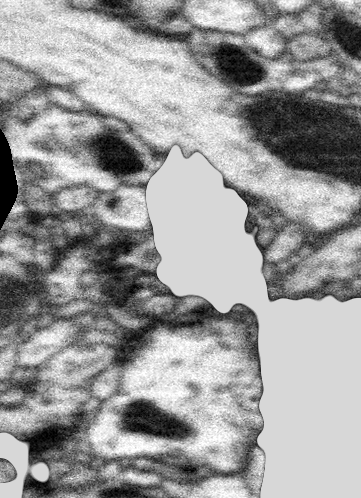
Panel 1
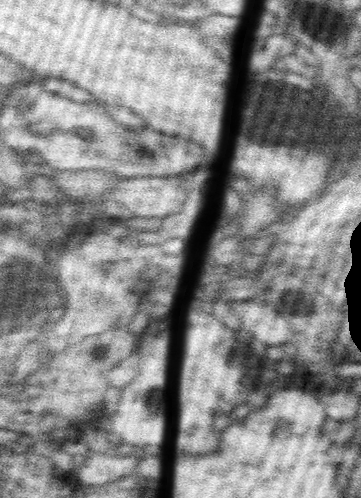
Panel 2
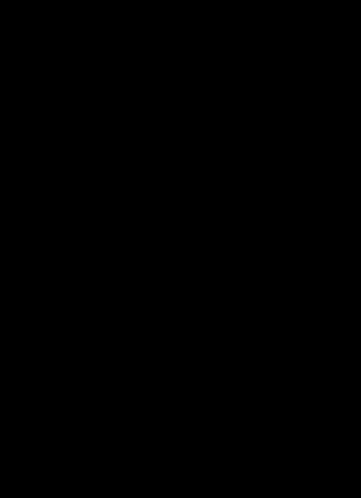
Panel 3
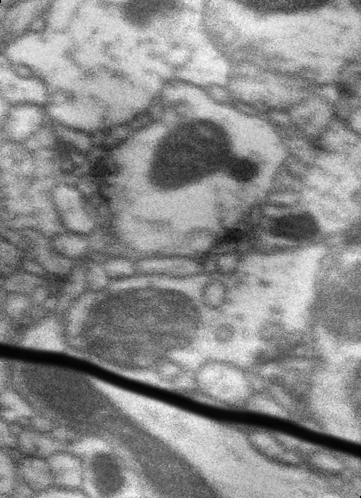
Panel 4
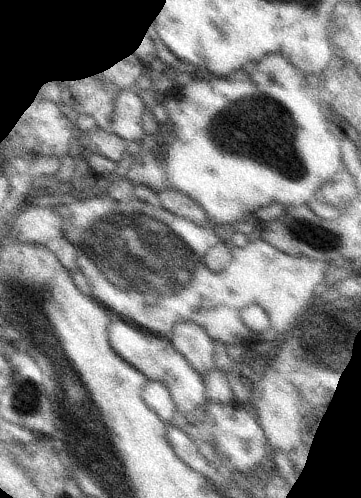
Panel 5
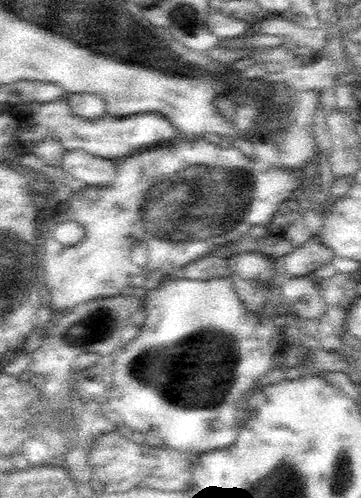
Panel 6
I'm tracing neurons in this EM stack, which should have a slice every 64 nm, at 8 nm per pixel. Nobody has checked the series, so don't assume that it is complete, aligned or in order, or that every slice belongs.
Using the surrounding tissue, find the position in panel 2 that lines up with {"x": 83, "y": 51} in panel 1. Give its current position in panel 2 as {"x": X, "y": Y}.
{"x": 83, "y": 39}

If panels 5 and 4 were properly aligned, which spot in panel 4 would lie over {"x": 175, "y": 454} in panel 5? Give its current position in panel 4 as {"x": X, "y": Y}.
{"x": 267, "y": 457}

